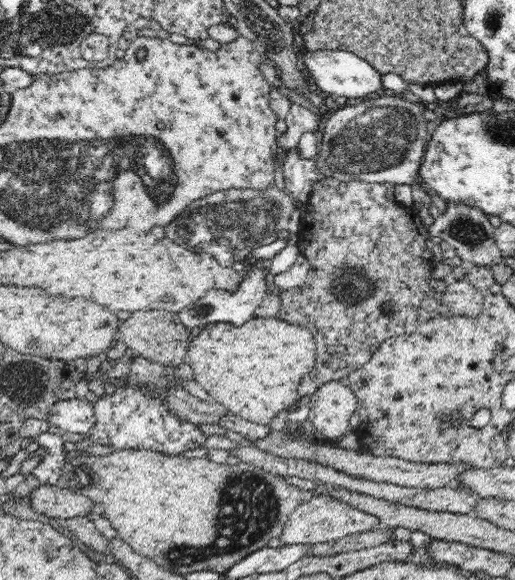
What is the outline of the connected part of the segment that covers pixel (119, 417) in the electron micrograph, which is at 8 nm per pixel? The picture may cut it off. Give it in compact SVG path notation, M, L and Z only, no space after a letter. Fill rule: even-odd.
M117 387L111 395L103 395L95 401L96 423L90 430L95 444L109 444L117 449L155 448L168 455L179 454L203 444L204 436L193 423L177 419L169 412L159 397L151 397L149 391L137 387Z

